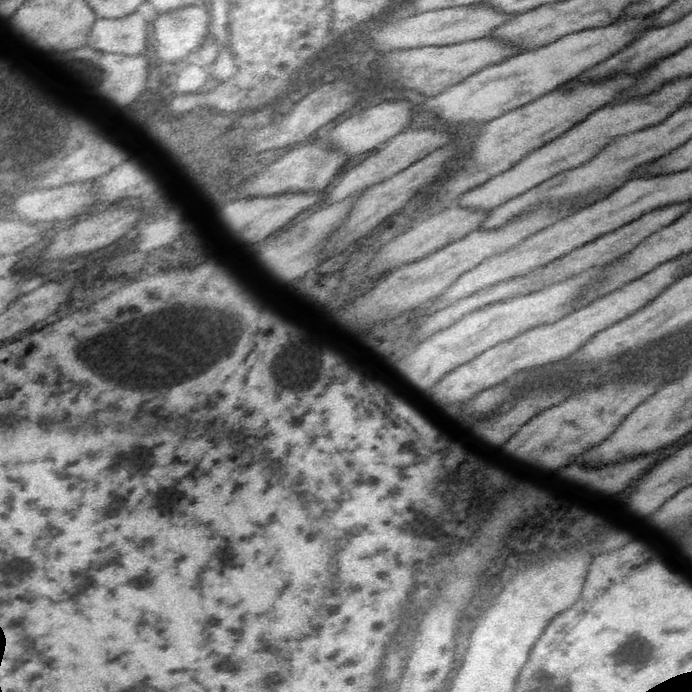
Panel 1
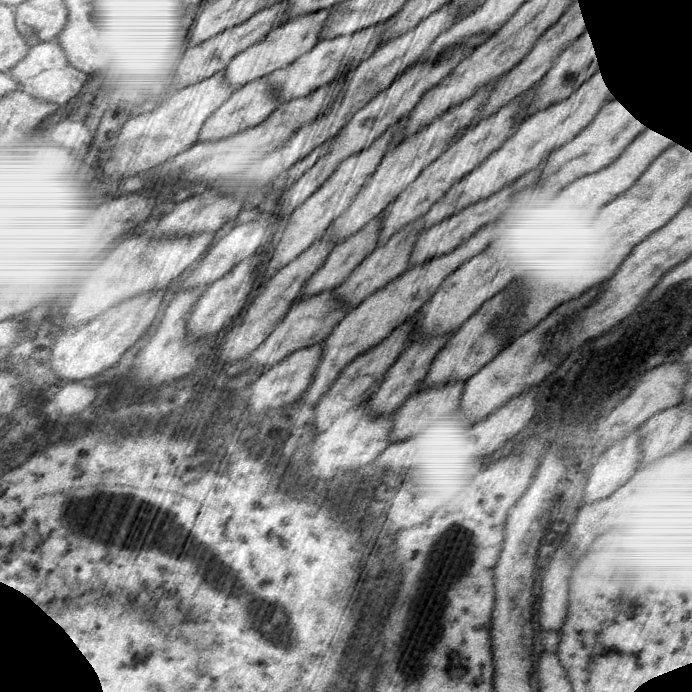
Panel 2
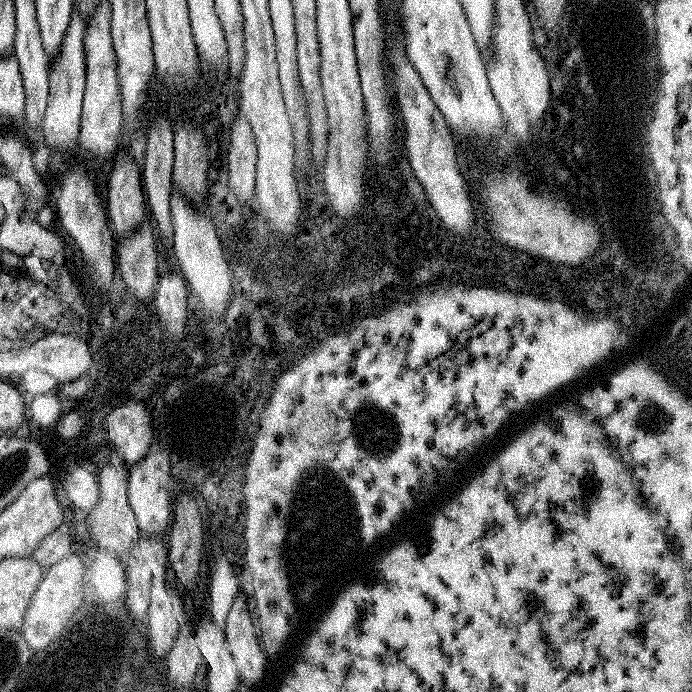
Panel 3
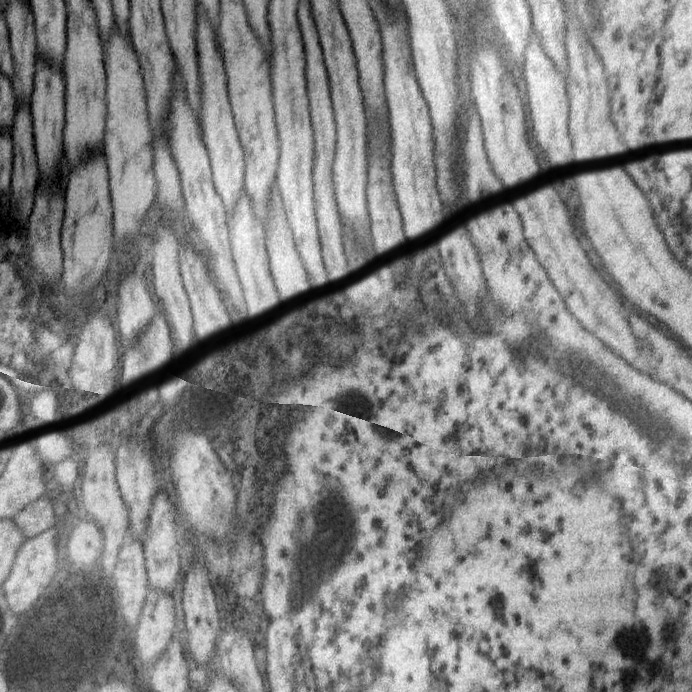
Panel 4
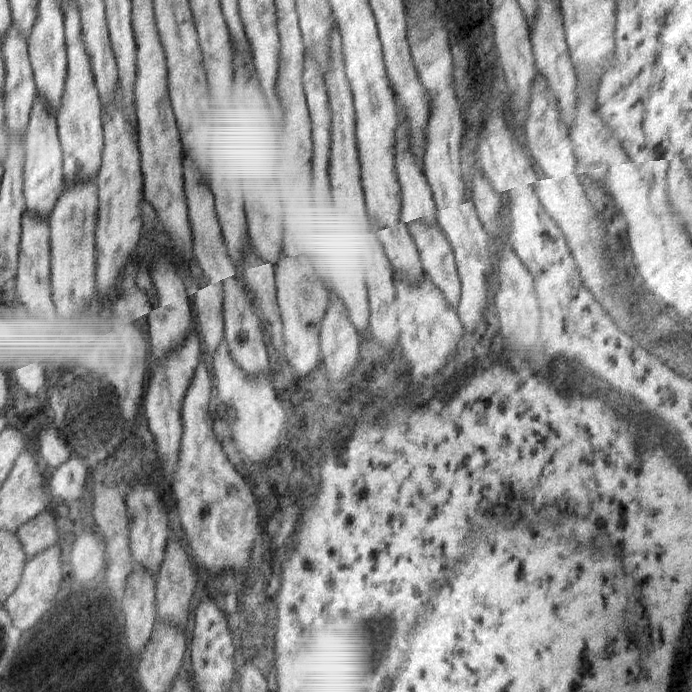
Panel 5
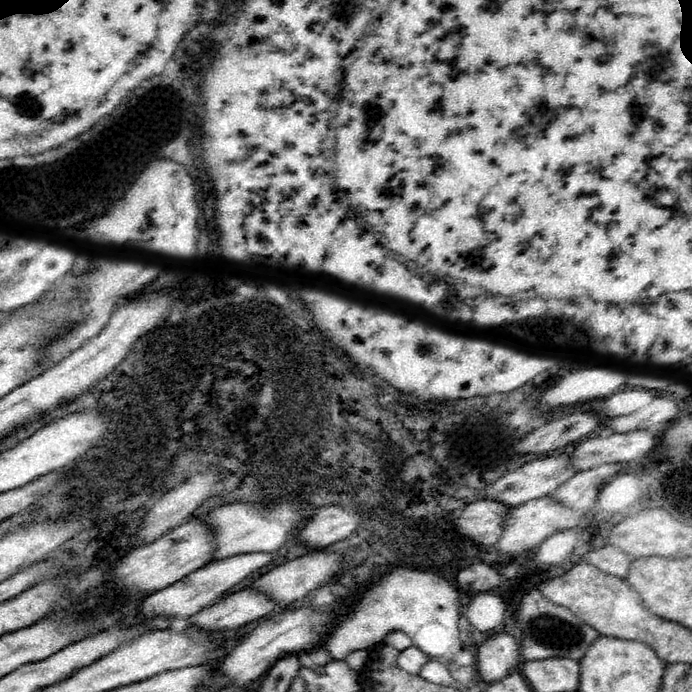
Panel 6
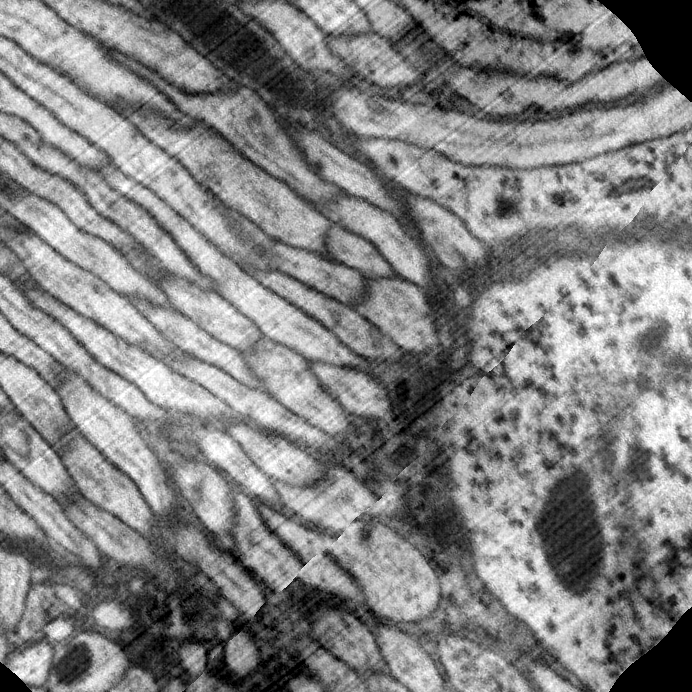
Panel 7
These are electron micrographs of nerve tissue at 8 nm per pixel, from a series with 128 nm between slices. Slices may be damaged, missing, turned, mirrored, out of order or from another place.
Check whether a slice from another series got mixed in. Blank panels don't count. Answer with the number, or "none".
none

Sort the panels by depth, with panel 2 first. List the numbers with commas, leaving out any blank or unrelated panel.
2, 7, 5, 4, 1, 3, 6

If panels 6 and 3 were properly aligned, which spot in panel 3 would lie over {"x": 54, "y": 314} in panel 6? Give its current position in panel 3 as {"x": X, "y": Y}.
{"x": 452, "y": 63}

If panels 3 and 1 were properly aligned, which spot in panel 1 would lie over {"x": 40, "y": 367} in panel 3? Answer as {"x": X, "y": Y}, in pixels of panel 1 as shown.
{"x": 235, "y": 62}

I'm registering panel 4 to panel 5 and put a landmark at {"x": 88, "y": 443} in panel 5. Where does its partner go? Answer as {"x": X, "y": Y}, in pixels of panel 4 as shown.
{"x": 80, "y": 434}

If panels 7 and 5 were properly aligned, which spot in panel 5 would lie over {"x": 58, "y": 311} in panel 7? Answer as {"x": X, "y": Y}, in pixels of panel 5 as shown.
{"x": 160, "y": 123}

